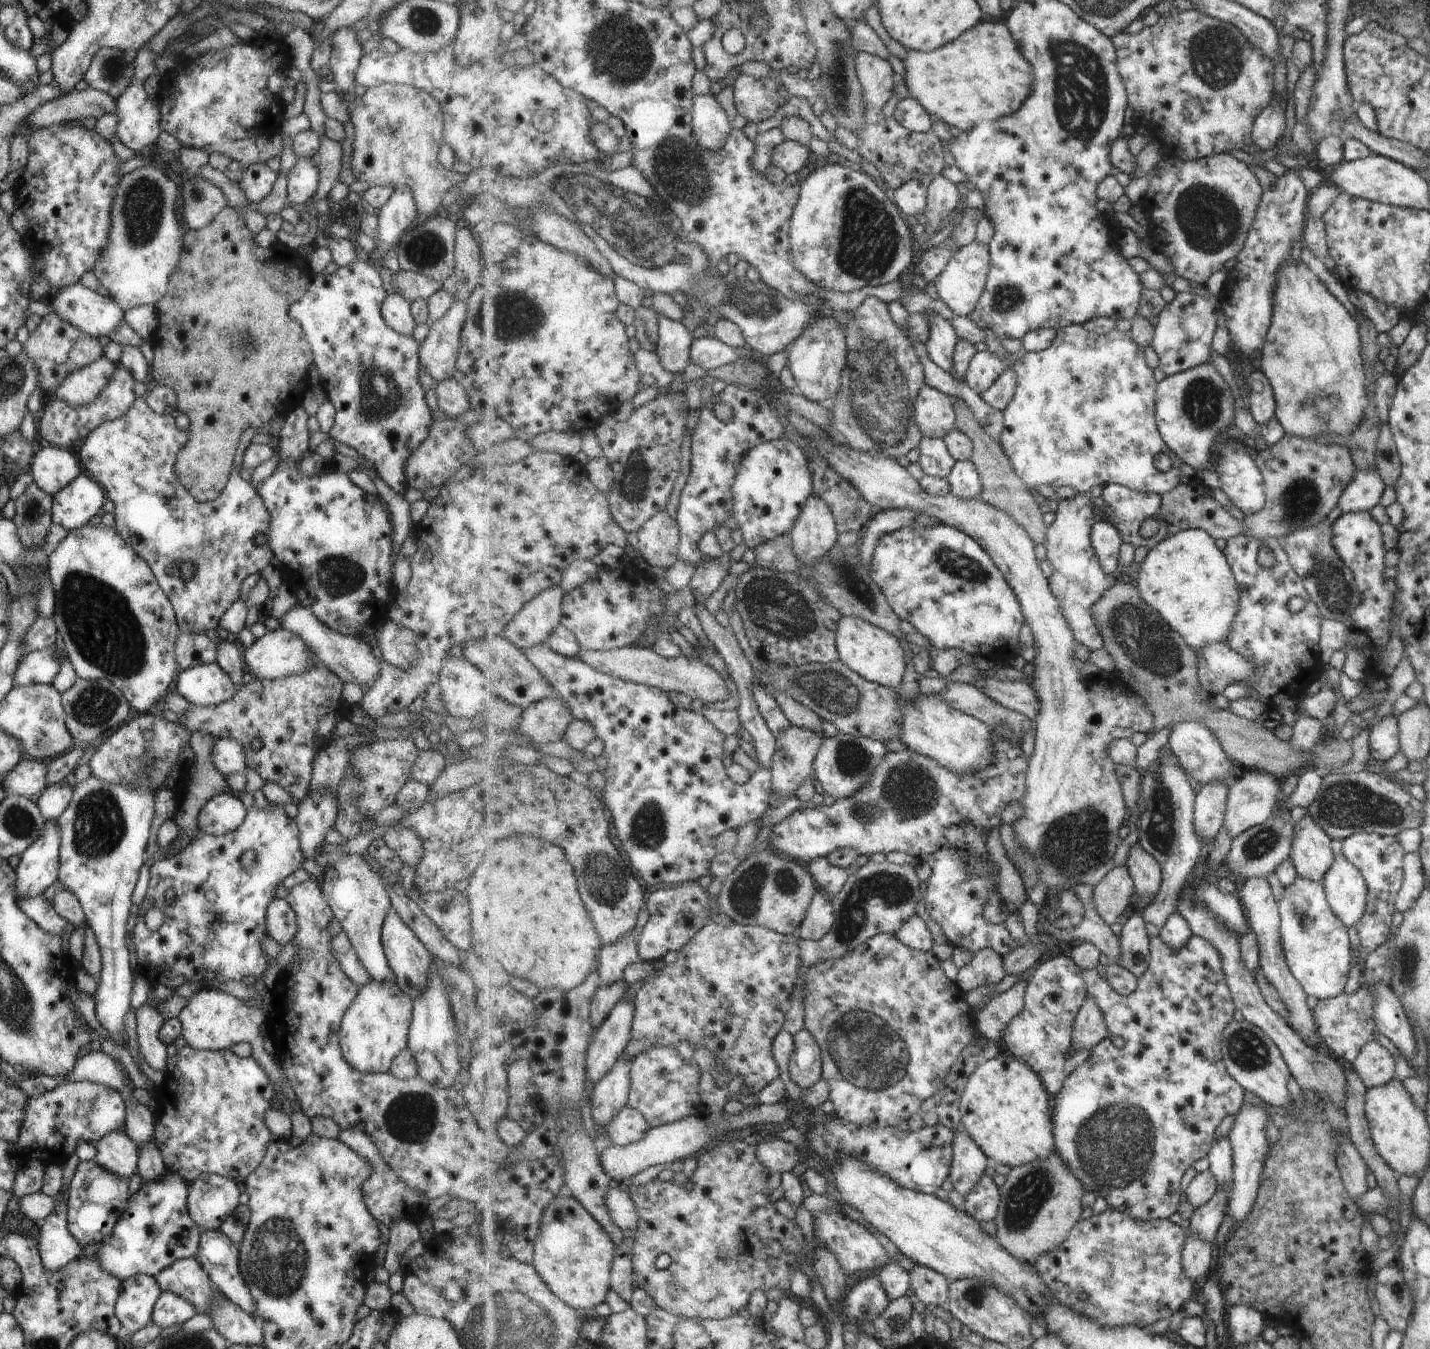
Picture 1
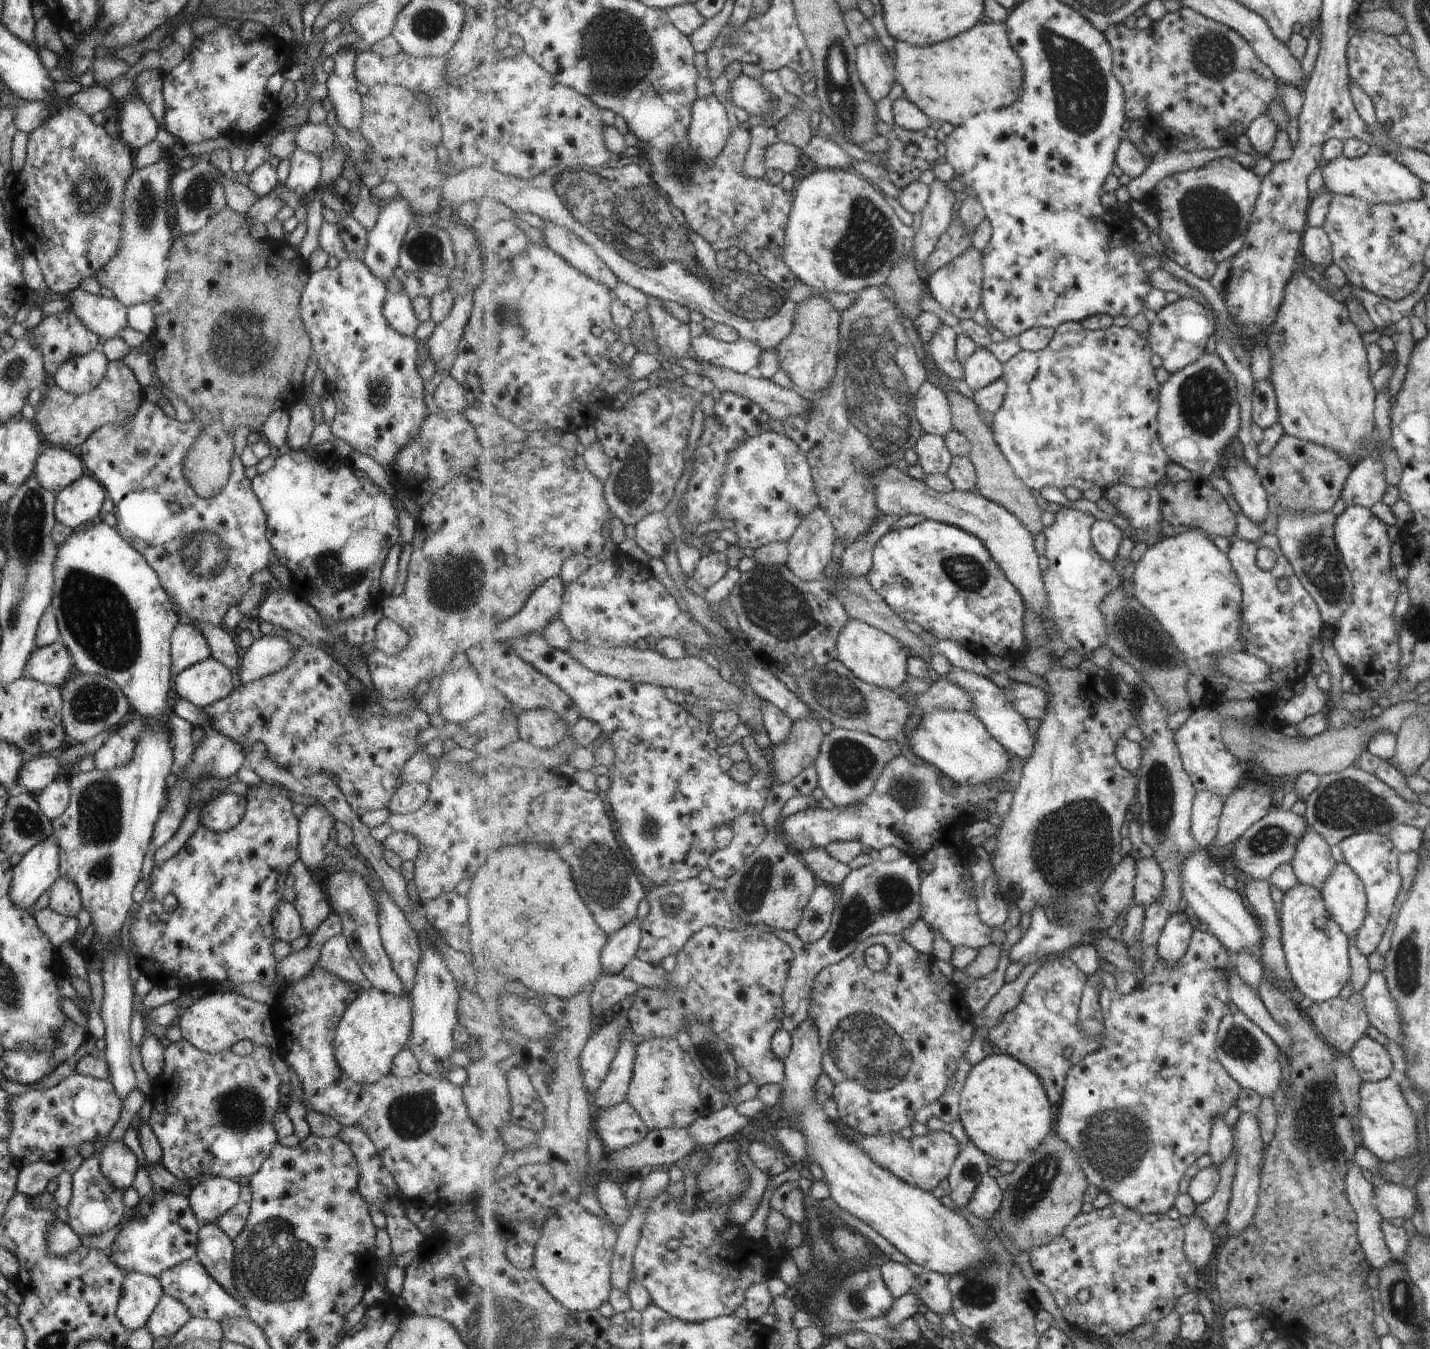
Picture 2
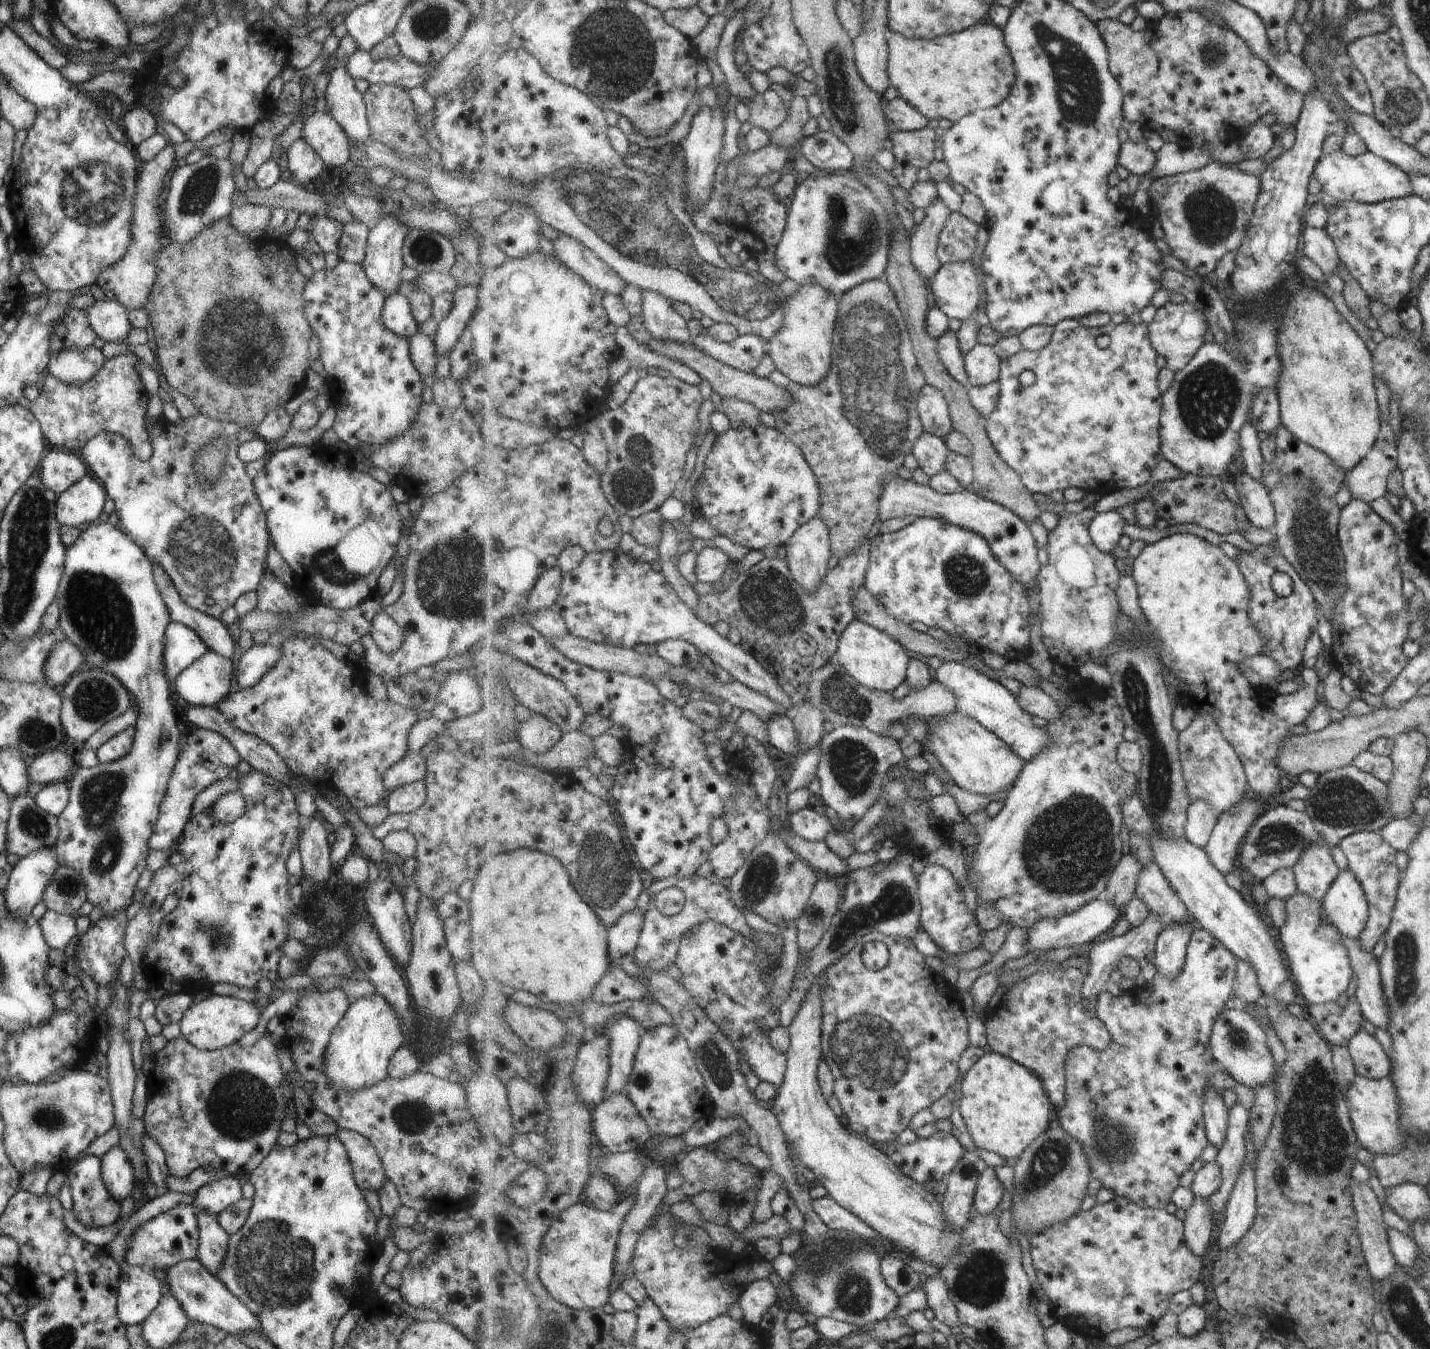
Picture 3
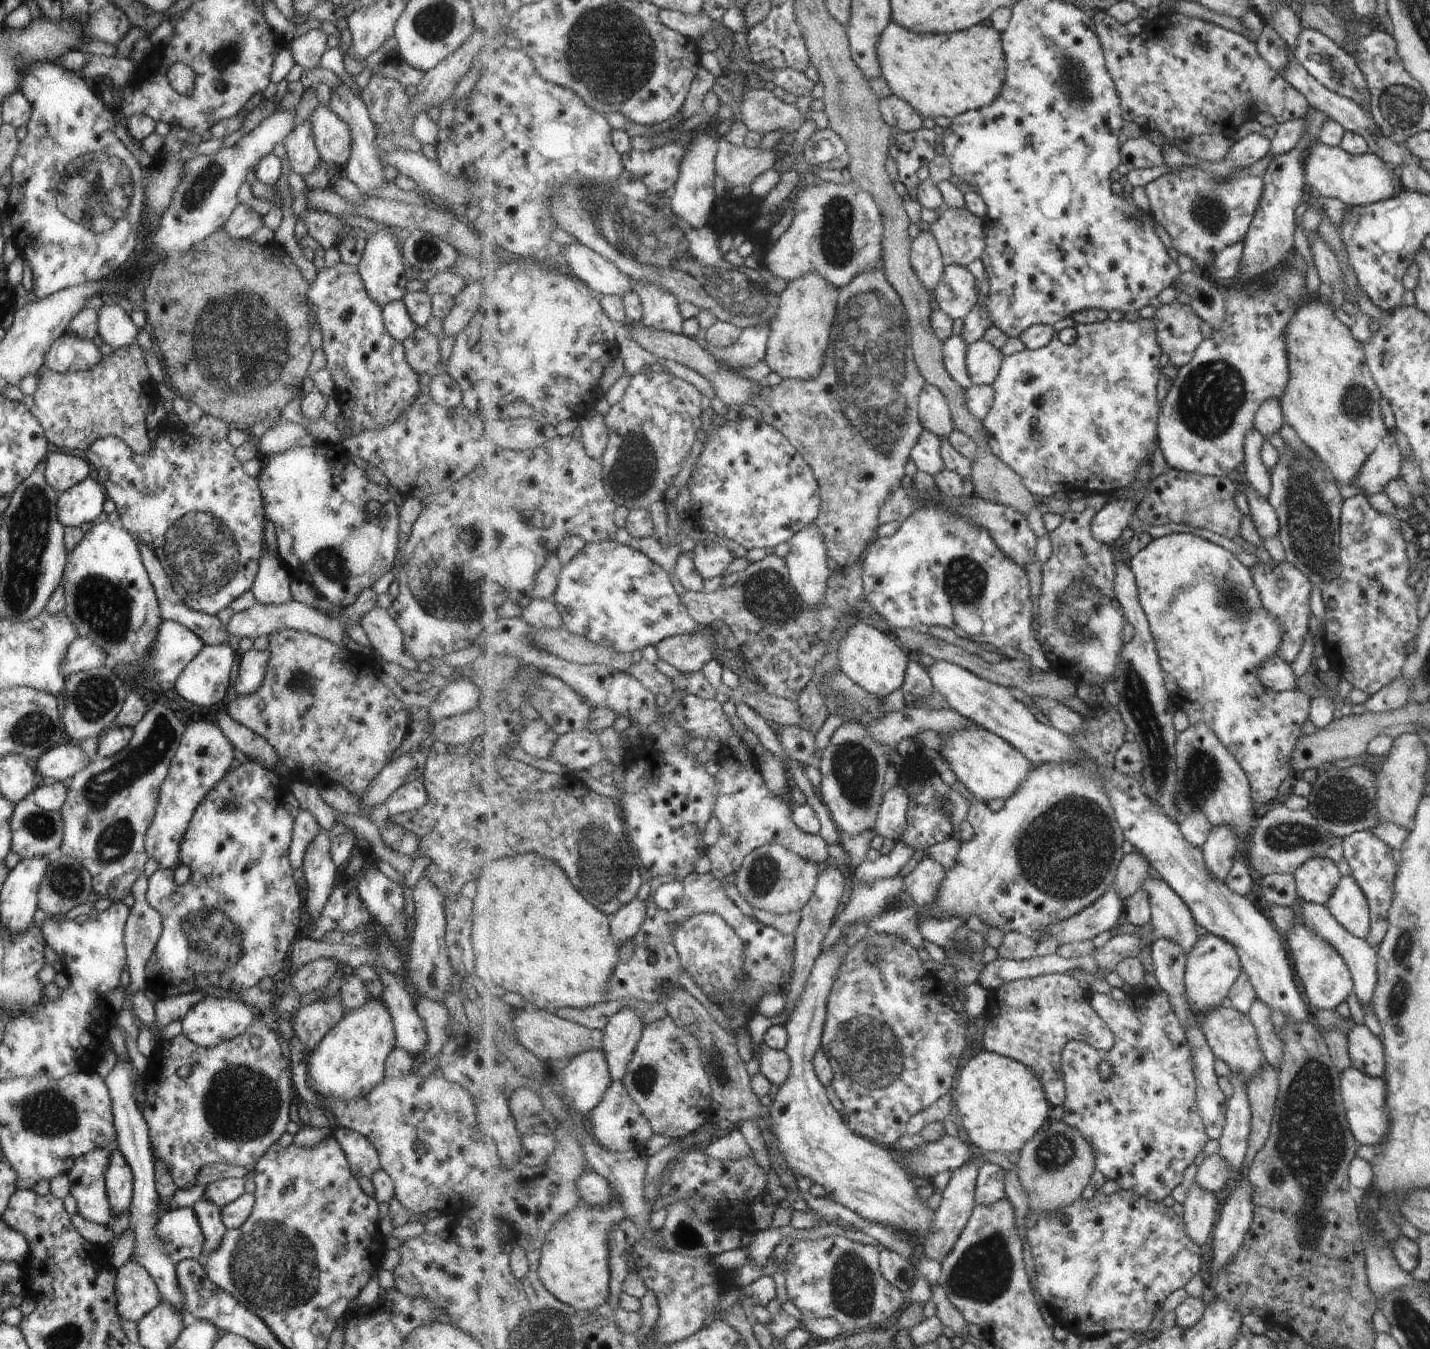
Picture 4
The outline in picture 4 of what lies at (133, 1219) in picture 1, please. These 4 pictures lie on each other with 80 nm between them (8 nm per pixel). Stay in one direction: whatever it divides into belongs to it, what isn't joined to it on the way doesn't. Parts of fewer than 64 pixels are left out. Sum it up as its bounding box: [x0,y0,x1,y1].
[155,1207,204,1265]

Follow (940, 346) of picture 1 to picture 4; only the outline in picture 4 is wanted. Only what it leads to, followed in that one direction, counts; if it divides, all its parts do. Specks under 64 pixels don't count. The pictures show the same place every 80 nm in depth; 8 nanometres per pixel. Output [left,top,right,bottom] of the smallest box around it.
[944,335,974,389]

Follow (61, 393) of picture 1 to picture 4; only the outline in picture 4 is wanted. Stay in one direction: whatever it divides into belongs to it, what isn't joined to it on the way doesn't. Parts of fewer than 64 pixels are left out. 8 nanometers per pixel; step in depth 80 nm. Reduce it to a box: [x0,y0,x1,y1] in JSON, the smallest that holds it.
[42,333,102,374]

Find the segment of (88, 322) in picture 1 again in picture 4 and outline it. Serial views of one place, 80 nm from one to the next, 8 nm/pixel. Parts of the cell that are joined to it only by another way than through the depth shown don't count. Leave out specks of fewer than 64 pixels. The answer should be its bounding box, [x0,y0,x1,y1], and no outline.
[96,304,139,349]

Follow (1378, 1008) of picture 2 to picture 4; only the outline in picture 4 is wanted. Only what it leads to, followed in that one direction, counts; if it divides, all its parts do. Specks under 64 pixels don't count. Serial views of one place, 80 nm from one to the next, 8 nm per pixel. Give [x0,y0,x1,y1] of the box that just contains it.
[1300,900,1376,1010]

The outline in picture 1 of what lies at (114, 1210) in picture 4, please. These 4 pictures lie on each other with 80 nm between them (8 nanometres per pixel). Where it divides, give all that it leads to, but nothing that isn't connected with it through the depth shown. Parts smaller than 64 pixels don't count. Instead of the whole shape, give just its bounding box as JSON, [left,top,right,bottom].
[92,1131,138,1180]

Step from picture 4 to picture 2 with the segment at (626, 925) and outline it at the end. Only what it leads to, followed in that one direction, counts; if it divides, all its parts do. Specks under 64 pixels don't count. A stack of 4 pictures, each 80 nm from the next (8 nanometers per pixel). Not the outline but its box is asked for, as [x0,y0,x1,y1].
[602,920,642,975]

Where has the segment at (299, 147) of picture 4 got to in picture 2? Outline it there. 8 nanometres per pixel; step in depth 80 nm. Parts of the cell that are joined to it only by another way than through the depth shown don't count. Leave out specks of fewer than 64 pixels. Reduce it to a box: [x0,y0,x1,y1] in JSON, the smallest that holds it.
[283,147,320,197]

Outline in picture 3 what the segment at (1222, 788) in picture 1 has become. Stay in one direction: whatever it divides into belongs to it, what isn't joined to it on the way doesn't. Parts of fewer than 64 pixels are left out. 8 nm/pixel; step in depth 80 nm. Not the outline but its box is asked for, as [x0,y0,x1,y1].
[1186,799,1218,849]

